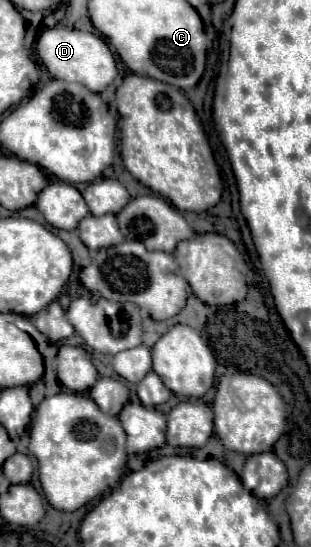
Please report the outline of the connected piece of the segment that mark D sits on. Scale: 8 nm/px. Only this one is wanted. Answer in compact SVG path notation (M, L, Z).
M54 27L44 29L44 33L38 37L38 57L48 67L50 75L56 79L68 79L74 83L84 83L90 91L104 91L116 77L116 61L110 53L110 47L106 41L94 33L78 31L78 29L66 29L66 27Z

